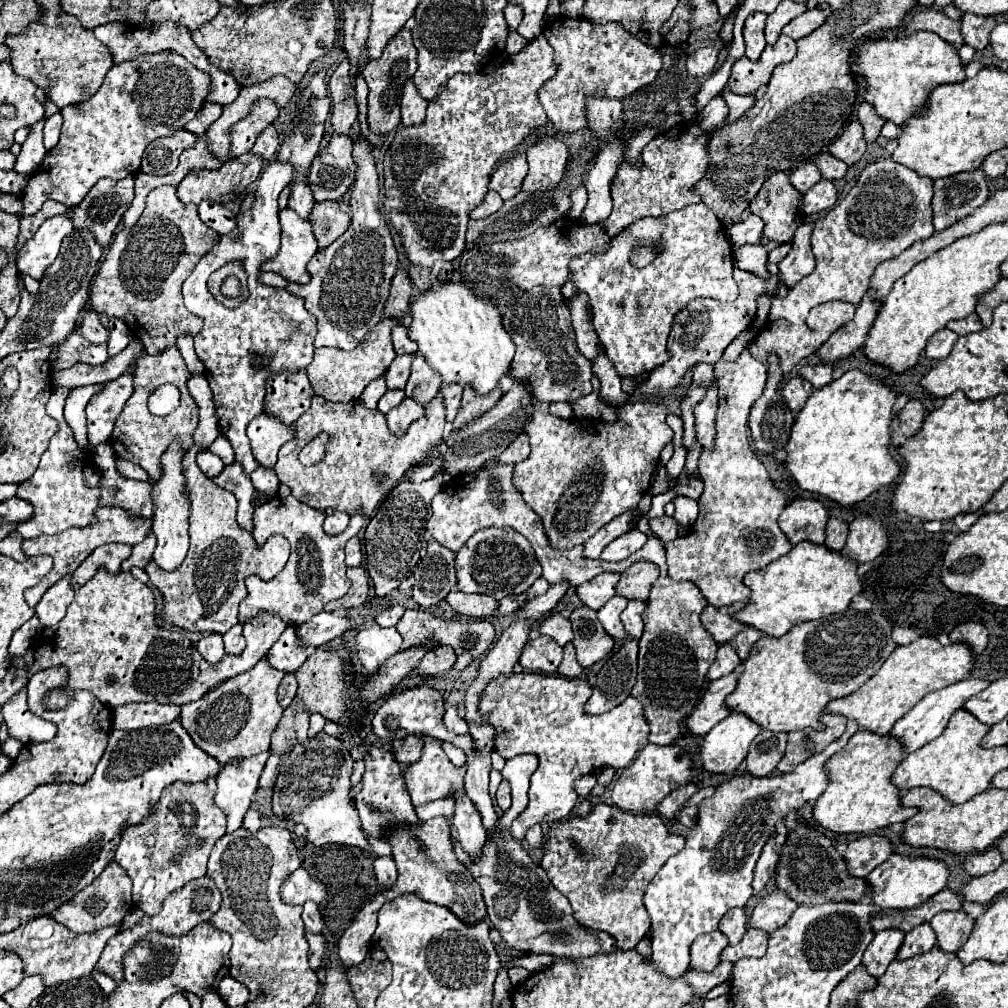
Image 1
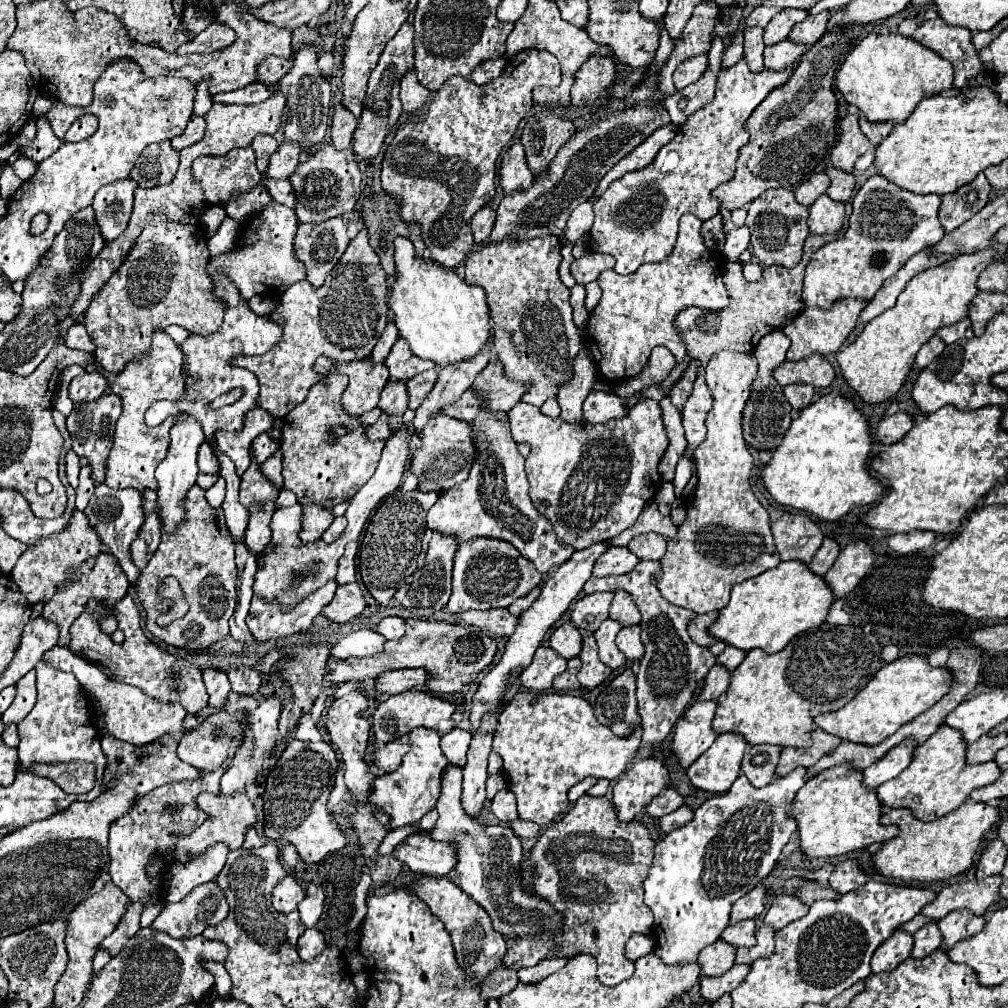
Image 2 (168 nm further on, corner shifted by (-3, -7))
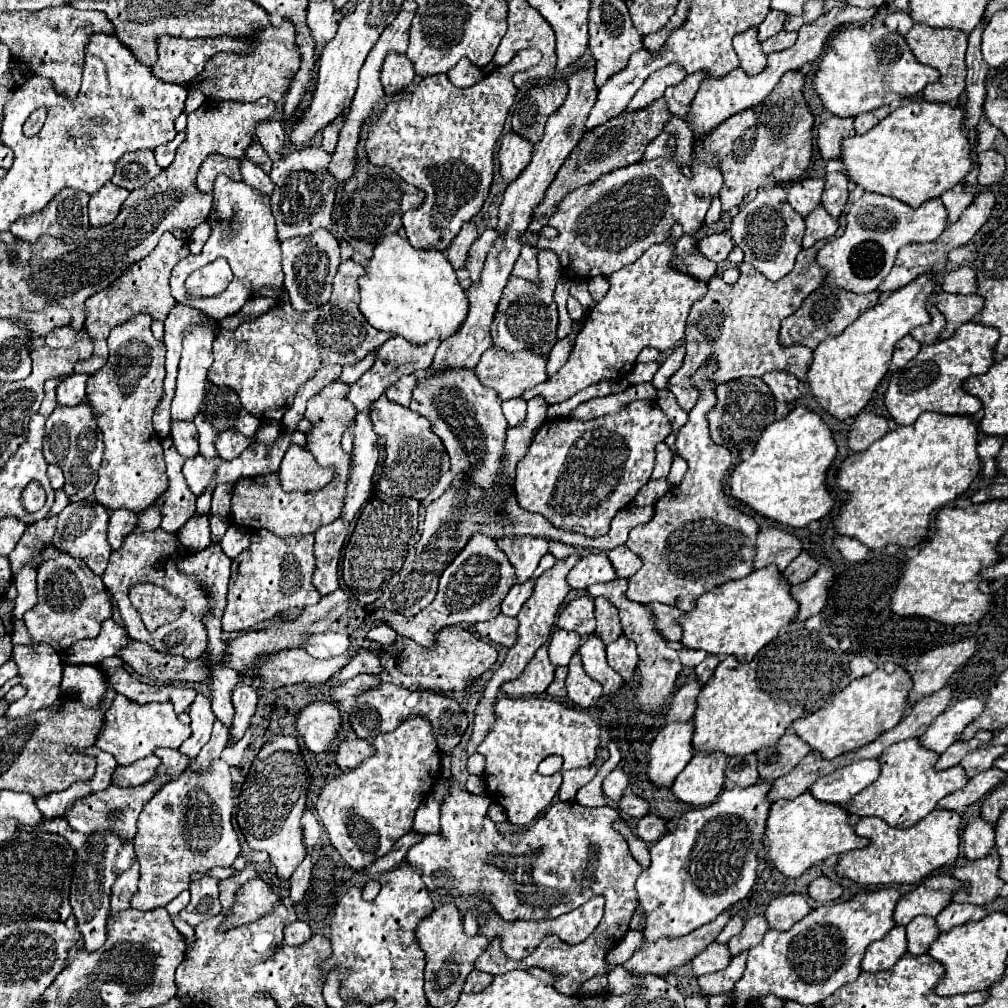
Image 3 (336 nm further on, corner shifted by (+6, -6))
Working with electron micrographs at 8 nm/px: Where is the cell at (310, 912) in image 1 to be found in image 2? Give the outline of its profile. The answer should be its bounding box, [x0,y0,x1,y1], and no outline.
[298,891,324,927]

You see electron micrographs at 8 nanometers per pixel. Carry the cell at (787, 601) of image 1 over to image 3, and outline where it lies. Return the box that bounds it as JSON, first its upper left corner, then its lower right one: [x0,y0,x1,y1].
[679,566,799,662]

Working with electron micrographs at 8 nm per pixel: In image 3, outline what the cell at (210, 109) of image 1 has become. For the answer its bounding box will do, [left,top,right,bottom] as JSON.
[155,132,185,168]

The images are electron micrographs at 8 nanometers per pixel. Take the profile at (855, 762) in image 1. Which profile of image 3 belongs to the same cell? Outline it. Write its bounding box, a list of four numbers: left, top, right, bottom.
[761,792,869,878]

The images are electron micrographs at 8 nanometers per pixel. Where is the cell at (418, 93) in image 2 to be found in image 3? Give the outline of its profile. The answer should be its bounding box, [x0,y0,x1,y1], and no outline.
[381,52,415,96]

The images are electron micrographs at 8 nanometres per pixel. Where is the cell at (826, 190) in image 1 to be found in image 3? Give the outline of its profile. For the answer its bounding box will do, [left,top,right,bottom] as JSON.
[803,204,839,248]

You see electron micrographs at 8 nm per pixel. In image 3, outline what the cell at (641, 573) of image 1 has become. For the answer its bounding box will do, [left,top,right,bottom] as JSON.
[595,596,621,644]

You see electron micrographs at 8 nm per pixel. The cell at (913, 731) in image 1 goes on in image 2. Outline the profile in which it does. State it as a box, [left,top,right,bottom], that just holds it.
[862,743,912,789]

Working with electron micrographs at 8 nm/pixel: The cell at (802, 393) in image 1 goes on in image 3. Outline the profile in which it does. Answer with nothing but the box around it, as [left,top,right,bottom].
[763,372,801,402]

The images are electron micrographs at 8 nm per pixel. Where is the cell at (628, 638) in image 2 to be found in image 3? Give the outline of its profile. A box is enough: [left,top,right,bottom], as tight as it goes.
[607,634,639,680]

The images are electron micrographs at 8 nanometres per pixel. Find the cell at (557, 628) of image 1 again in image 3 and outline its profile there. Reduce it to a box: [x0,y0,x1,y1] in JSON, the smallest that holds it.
[549,628,581,666]

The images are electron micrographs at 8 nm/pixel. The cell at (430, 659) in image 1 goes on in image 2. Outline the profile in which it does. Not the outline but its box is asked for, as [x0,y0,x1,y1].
[374,669,428,695]

